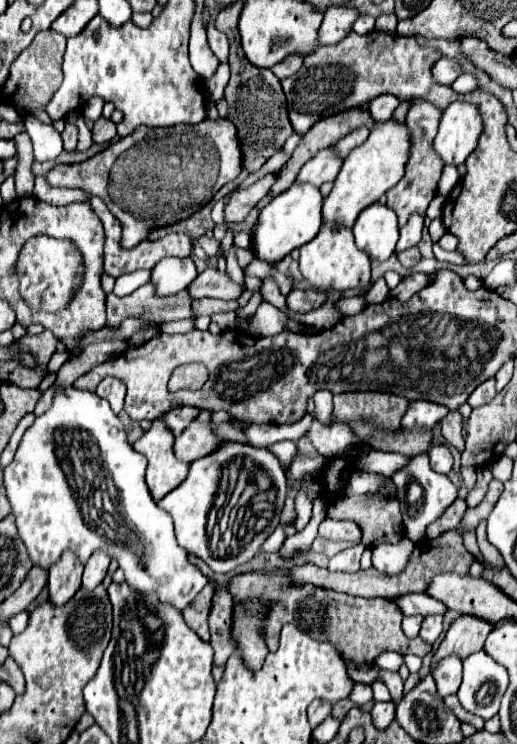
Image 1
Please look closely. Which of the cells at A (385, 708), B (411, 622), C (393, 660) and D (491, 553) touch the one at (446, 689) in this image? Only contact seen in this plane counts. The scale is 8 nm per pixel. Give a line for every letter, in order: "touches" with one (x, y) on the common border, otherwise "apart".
A: apart
B: apart
C: apart
D: apart

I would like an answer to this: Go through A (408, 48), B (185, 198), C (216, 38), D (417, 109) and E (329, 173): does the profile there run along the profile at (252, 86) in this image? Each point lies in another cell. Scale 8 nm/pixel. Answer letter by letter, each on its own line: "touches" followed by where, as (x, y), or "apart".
A: touches (287, 105)
B: touches (237, 140)
C: touches (226, 36)
D: apart
E: apart

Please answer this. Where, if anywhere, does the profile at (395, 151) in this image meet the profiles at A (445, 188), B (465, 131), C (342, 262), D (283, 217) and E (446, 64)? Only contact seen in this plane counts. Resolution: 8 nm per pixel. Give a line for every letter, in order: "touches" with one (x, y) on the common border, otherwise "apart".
A: apart
B: apart
C: touches (336, 225)
D: touches (321, 211)
E: apart

